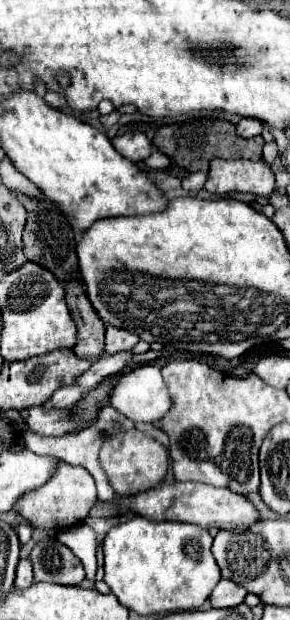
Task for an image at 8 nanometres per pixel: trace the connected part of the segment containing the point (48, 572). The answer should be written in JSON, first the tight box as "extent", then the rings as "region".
{"extent":[31,539,85,585],"region":[[[57,539],[39,541],[31,555],[35,581],[49,581],[59,585],[79,585],[85,579],[83,563],[73,551]]]}

